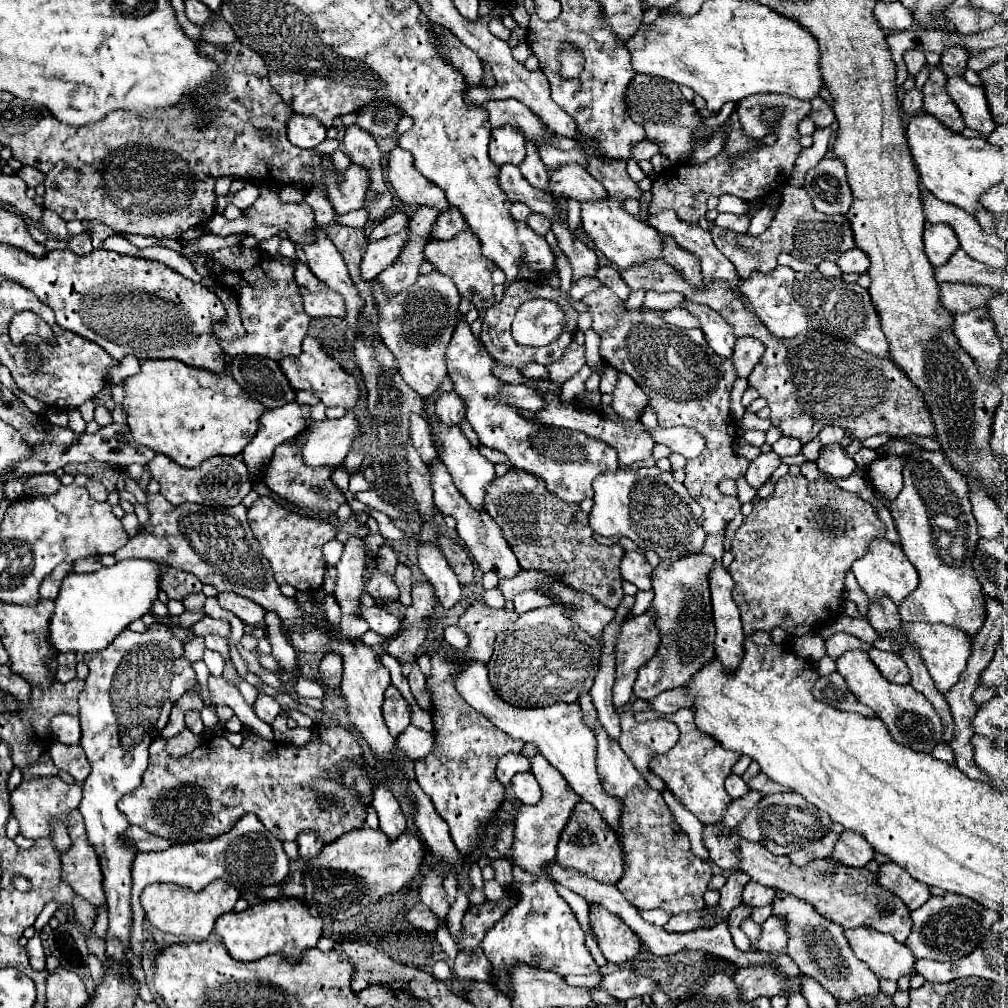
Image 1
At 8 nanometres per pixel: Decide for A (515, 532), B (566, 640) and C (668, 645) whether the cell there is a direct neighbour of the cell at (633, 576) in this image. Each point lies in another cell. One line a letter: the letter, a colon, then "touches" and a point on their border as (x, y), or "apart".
A: touches (619, 567)
B: apart
C: touches (651, 578)

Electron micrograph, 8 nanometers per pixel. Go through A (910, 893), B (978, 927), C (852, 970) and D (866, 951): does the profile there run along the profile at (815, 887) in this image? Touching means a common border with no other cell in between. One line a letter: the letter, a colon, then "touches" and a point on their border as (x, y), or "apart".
A: touches (891, 890)
B: touches (911, 927)
C: touches (812, 906)
D: touches (868, 928)

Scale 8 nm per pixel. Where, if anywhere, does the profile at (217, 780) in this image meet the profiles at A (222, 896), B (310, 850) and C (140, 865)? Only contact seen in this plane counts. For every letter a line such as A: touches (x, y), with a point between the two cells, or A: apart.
A: apart
B: touches (314, 834)
C: touches (233, 826)

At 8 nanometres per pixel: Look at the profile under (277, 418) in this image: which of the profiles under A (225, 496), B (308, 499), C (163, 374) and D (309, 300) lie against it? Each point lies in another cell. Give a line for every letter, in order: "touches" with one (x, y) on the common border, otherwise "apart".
A: touches (247, 466)
B: touches (273, 452)
C: touches (254, 433)
D: apart

